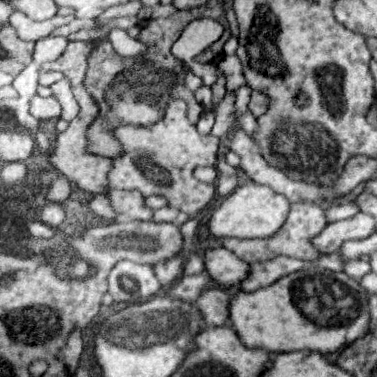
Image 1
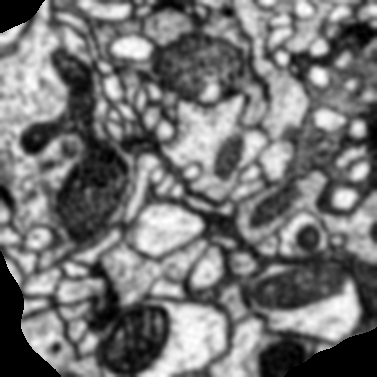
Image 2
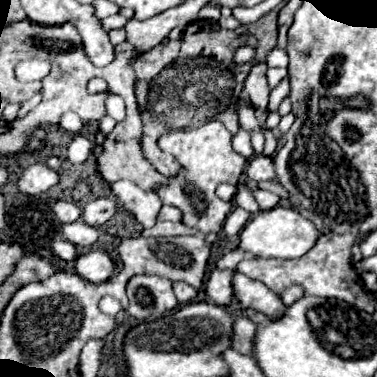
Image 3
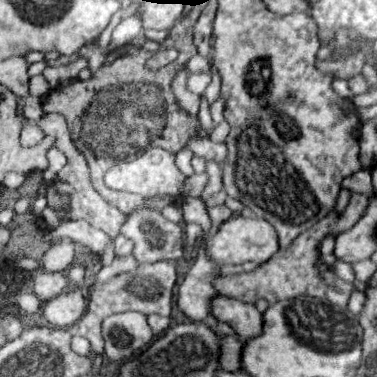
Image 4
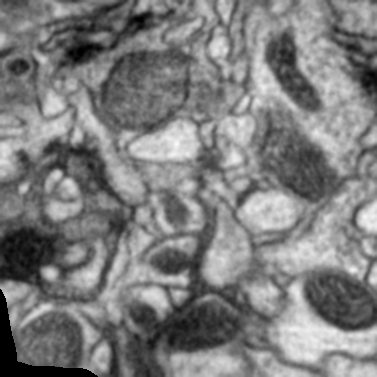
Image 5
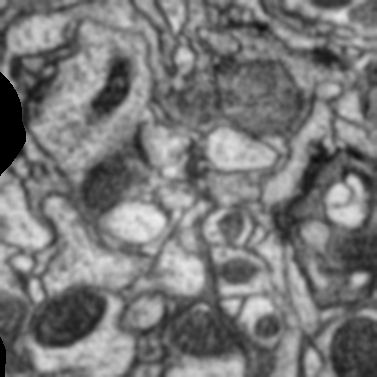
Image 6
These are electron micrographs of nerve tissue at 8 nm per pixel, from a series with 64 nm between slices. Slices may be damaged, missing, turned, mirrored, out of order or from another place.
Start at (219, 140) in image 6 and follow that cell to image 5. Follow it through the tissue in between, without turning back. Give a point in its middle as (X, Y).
(180, 141)

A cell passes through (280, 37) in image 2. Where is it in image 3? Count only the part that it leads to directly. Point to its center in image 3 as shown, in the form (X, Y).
(114, 104)

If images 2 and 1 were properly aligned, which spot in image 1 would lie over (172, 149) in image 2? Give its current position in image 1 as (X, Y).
(209, 146)

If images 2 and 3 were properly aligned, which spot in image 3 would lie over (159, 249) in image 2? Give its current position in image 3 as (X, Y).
(285, 253)

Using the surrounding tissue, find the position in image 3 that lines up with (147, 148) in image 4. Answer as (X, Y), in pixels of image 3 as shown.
(211, 122)

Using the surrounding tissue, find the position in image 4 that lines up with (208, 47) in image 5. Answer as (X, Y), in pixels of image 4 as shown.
(186, 75)

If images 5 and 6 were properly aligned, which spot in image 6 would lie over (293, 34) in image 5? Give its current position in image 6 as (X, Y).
(109, 48)

